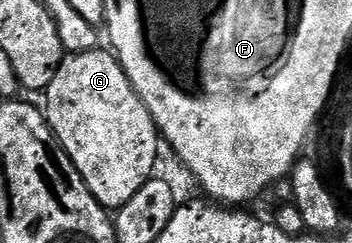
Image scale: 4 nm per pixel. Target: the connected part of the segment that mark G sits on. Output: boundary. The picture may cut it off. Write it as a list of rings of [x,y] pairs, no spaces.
[[[111,50],[69,54],[60,62],[46,98],[48,124],[82,173],[90,193],[106,209],[119,209],[153,178],[156,154],[162,147],[150,109],[140,99]]]

